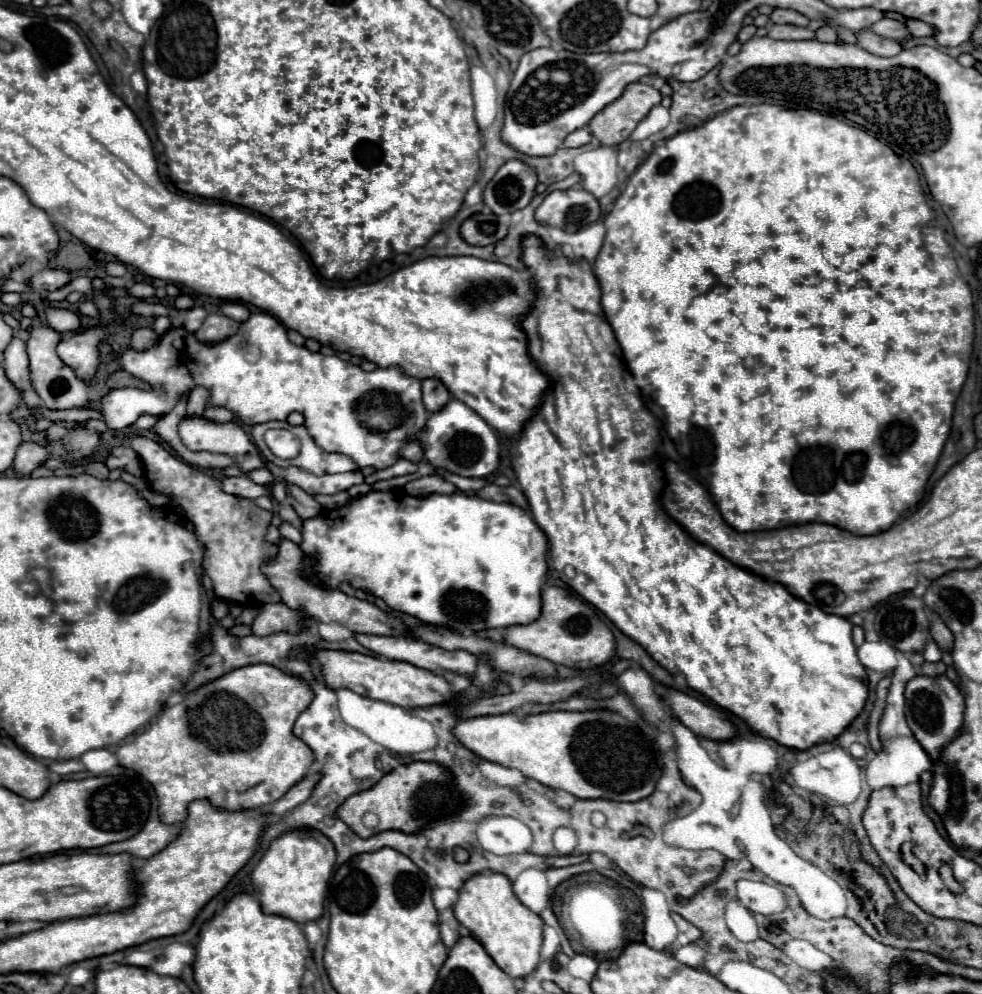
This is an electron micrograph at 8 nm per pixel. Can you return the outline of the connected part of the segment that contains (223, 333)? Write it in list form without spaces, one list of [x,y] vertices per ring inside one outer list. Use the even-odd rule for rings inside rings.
[[[216,312],[216,314],[208,314],[204,324],[200,326],[198,332],[194,332],[194,336],[200,342],[220,342],[228,336],[232,336],[238,330],[238,322],[234,322],[232,318]]]

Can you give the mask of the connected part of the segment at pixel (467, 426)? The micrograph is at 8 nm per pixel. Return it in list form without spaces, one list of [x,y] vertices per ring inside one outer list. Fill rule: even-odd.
[[[450,400],[440,412],[430,414],[420,444],[424,448],[424,458],[434,468],[446,468],[458,476],[486,478],[500,466],[500,442],[496,432],[460,400]]]

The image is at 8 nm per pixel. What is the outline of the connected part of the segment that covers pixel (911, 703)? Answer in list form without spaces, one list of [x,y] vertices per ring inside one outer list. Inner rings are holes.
[[[916,676],[906,684],[906,720],[916,740],[920,740],[920,746],[936,760],[940,748],[944,748],[944,744],[960,732],[960,724],[964,724],[964,698],[946,676]]]

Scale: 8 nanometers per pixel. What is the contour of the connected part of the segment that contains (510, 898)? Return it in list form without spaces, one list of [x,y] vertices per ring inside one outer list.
[[[480,872],[464,882],[454,904],[456,920],[466,926],[492,960],[512,978],[526,978],[540,962],[542,918],[528,910],[512,892],[512,882],[500,872]]]

